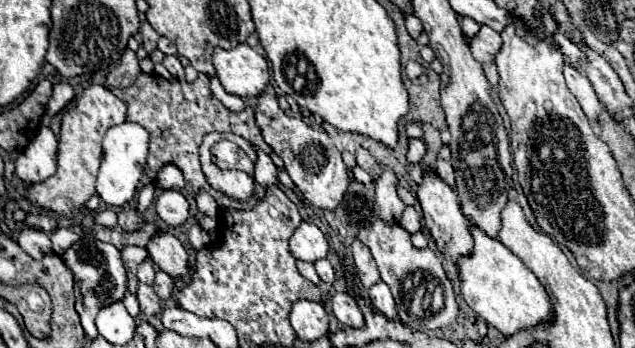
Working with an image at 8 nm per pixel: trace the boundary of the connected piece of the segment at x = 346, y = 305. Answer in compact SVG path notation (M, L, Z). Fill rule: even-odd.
M338 292L332 298L332 308L334 308L334 316L350 326L350 328L362 328L364 326L364 318L362 312L358 308L358 304L354 302L354 298L348 292Z

